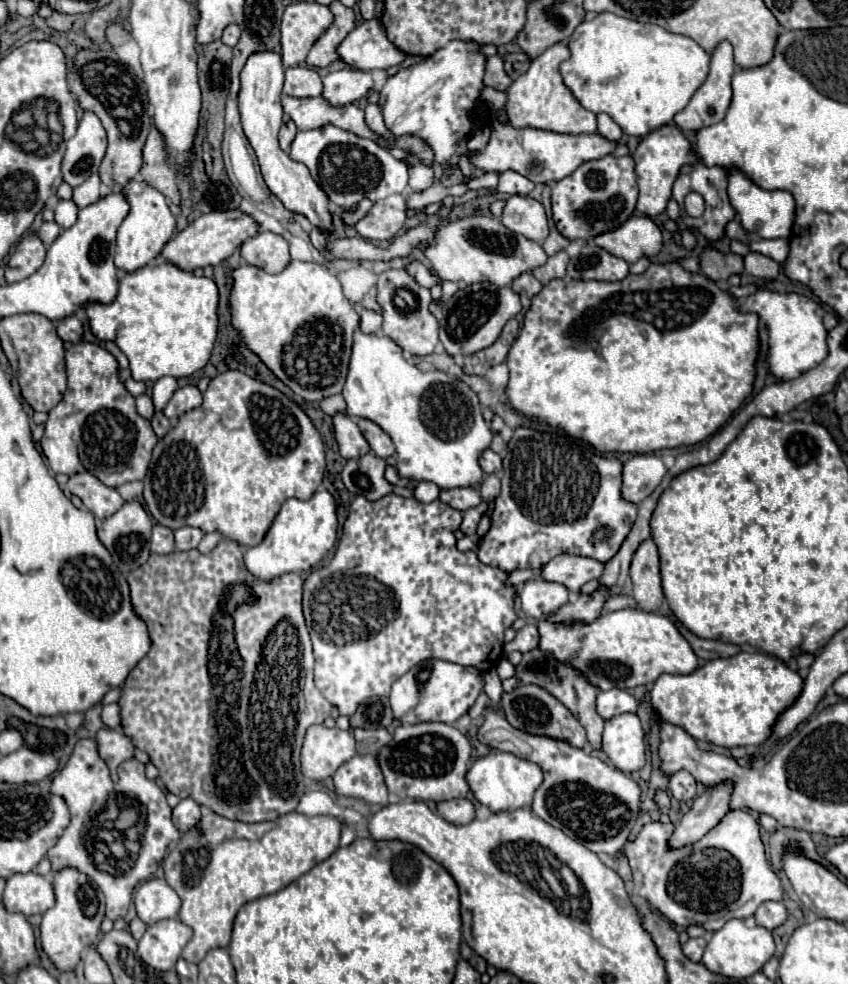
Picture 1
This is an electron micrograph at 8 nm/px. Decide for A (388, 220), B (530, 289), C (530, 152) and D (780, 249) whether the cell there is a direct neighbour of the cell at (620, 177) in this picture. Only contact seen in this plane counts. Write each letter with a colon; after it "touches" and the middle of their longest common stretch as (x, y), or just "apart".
A: apart
B: apart
C: touches (580, 165)
D: apart

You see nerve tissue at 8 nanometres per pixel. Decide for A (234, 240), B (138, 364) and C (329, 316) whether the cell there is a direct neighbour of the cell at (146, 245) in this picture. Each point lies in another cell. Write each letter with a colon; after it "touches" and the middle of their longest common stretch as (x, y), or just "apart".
A: touches (165, 244)
B: touches (141, 266)
C: apart

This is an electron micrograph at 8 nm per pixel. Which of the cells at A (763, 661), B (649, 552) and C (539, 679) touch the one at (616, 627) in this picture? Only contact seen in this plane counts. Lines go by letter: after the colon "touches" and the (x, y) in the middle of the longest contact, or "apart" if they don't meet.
A: touches (674, 673)
B: touches (648, 610)
C: touches (570, 666)

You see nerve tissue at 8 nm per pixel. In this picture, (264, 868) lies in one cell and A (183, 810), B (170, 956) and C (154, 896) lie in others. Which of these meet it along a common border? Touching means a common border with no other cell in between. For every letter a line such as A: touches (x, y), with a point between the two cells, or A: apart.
A: touches (194, 825)
B: touches (191, 934)
C: touches (175, 893)

